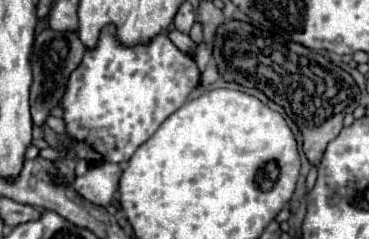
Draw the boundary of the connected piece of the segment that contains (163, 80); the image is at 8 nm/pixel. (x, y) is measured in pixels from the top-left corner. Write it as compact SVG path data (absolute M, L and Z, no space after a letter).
M115 25L103 27L97 45L85 51L83 61L67 79L67 91L61 99L65 133L57 135L57 141L59 141L57 149L71 149L75 151L77 157L75 159L61 157L53 161L53 165L57 167L57 173L61 175L61 179L55 179L55 183L73 183L75 165L81 159L89 163L89 149L91 153L97 153L97 159L101 161L129 161L135 149L141 143L145 143L149 135L153 135L157 127L187 101L189 93L199 85L199 81L201 81L201 71L195 59L179 51L165 33L155 35L149 43L139 43L139 45L129 47L129 45L119 43Z

